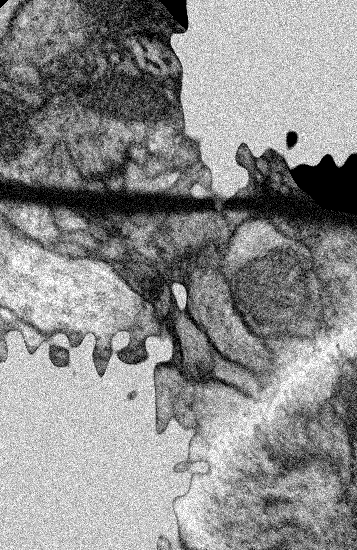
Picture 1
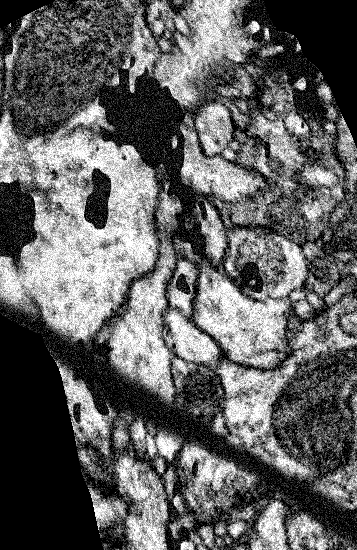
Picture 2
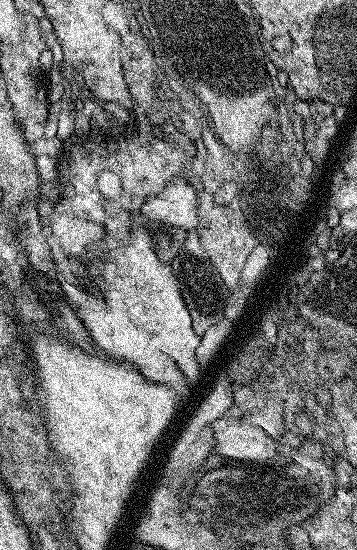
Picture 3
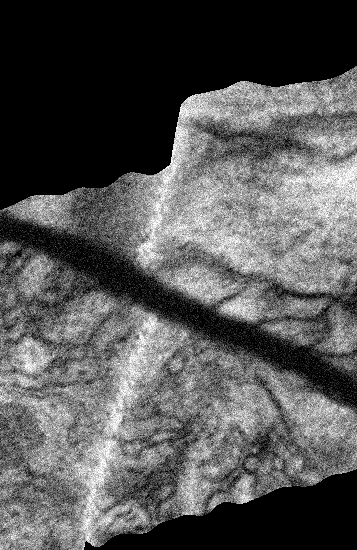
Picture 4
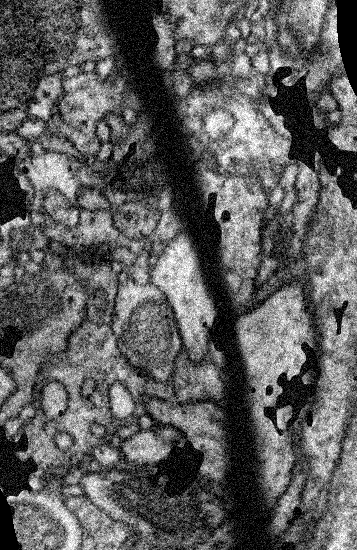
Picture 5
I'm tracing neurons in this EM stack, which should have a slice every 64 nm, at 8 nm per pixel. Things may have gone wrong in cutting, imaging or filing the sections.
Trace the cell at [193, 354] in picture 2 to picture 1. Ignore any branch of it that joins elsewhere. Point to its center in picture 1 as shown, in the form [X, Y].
[195, 351]

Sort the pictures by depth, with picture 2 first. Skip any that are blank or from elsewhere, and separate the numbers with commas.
2, 3, 5, 4, 1

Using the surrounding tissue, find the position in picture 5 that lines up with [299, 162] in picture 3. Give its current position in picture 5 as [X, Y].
[121, 114]

